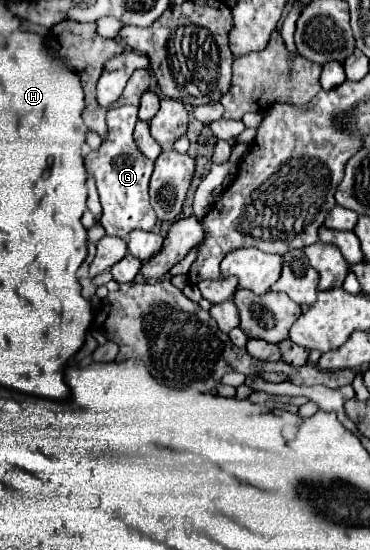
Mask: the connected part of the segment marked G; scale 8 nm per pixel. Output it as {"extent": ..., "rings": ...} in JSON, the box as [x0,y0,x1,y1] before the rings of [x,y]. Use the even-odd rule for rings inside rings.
{"extent":[84,105,156,239],"rings":[[[124,105],[108,109],[108,139],[100,145],[98,151],[84,155],[84,165],[90,177],[96,181],[96,189],[102,203],[100,223],[106,229],[106,235],[126,239],[130,231],[152,231],[156,225],[156,213],[148,201],[148,181],[154,169],[154,163],[146,159],[132,139],[134,125],[138,121],[138,107]]]}

